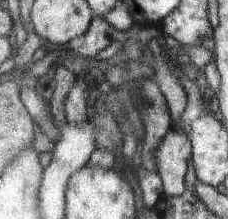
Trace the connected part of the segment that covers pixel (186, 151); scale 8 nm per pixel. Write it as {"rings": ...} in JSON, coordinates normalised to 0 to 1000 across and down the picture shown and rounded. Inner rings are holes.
{"rings":[[[750,594],[680,703],[732,890],[803,895],[820,877],[811,813],[838,767],[838,721],[851,721],[838,630],[811,598]]]}

